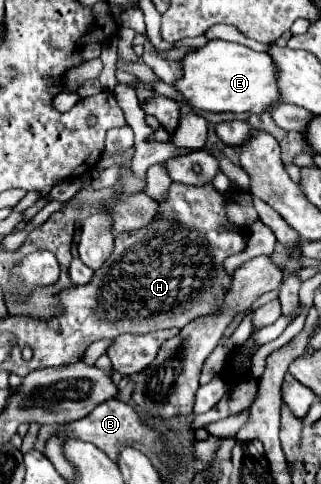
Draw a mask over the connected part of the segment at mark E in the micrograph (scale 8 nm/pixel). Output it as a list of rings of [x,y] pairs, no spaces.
[[[212,39],[204,47],[188,51],[180,61],[182,77],[172,87],[196,109],[208,113],[256,113],[280,101],[276,87],[276,69],[268,53],[258,53],[246,45]]]

